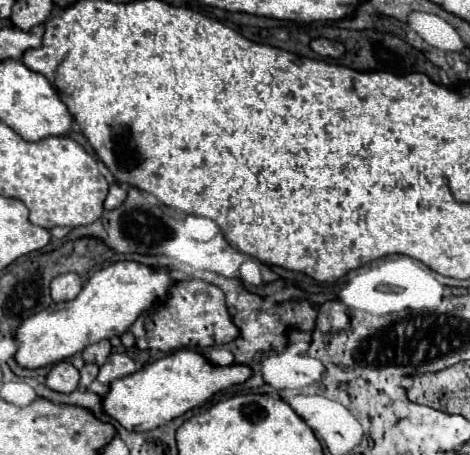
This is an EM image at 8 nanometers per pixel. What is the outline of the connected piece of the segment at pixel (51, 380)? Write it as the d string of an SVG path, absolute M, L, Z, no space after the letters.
M64 360L64 362L58 362L52 366L52 370L46 376L46 386L56 392L70 394L78 388L78 380L80 380L78 370L68 360Z

